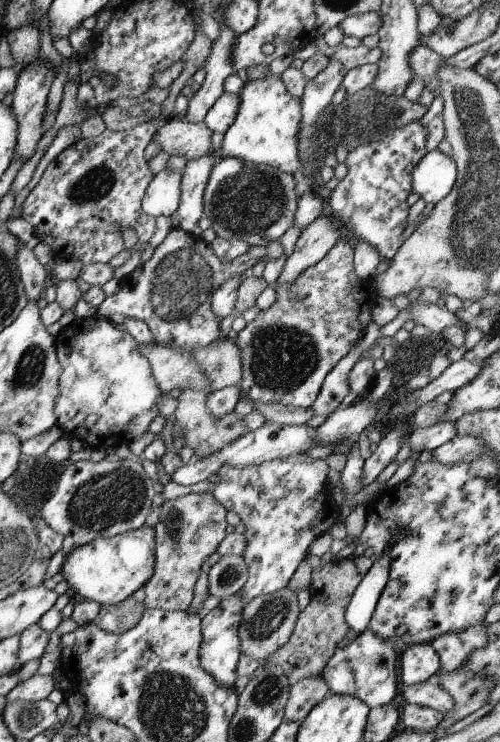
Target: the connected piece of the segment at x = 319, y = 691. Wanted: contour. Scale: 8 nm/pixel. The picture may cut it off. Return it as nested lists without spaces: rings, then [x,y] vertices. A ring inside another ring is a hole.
[[[321,675],[303,678],[290,685],[284,704],[283,721],[301,724],[309,710],[329,695],[327,684]]]

